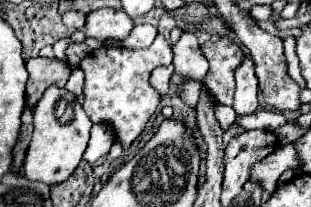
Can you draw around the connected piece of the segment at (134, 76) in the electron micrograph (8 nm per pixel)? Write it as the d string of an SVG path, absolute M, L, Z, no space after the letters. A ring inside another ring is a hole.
M159 34L151 48L131 50L121 46L105 46L87 55L79 68L85 75L83 110L93 120L93 124L107 124L117 142L121 142L123 150L131 146L131 142L143 132L151 116L155 114L161 96L149 84L149 74L157 66L171 64L173 52L169 42Z

